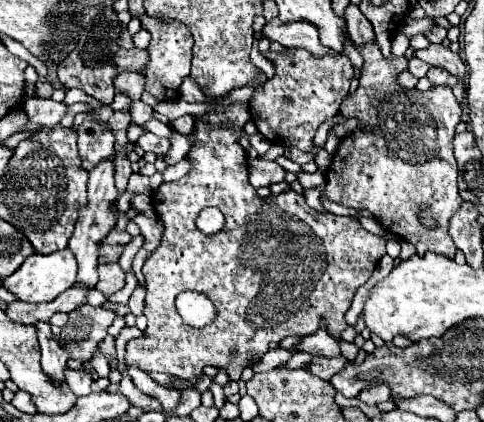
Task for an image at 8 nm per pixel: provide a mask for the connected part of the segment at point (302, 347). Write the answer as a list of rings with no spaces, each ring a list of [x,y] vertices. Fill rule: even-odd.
[[[320,327],[314,335],[308,335],[302,339],[300,345],[294,347],[296,351],[306,351],[310,355],[326,355],[326,357],[338,357],[340,355],[340,341],[334,339],[324,327]]]

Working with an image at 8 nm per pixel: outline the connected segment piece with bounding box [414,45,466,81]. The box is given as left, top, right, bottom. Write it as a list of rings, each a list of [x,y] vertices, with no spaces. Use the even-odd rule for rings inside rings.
[[[430,45],[428,49],[416,51],[414,55],[416,55],[418,59],[426,61],[428,65],[446,69],[448,73],[452,73],[452,75],[458,77],[460,81],[464,81],[464,77],[466,77],[466,65],[462,63],[462,59],[460,59],[456,53],[452,53],[448,47],[444,47],[444,45]]]

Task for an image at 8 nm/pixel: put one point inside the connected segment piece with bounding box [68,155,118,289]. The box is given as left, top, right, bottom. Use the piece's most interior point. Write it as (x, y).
(95, 220)

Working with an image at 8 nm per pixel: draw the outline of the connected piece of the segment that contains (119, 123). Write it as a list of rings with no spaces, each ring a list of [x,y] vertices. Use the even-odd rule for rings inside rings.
[[[114,111],[114,115],[104,121],[110,125],[110,129],[114,129],[114,135],[116,135],[116,145],[122,145],[122,141],[126,141],[126,129],[130,125],[130,113],[128,111]]]

